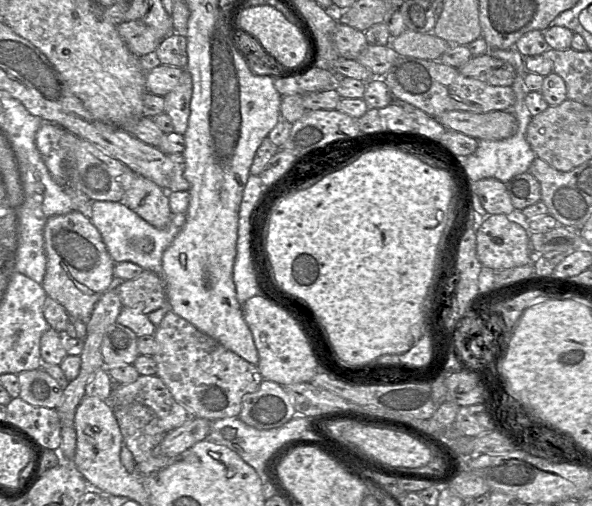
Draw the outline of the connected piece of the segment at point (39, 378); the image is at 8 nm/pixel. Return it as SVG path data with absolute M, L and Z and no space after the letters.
M42 368L18 374L20 398L35 407L57 409L63 398L59 383Z

